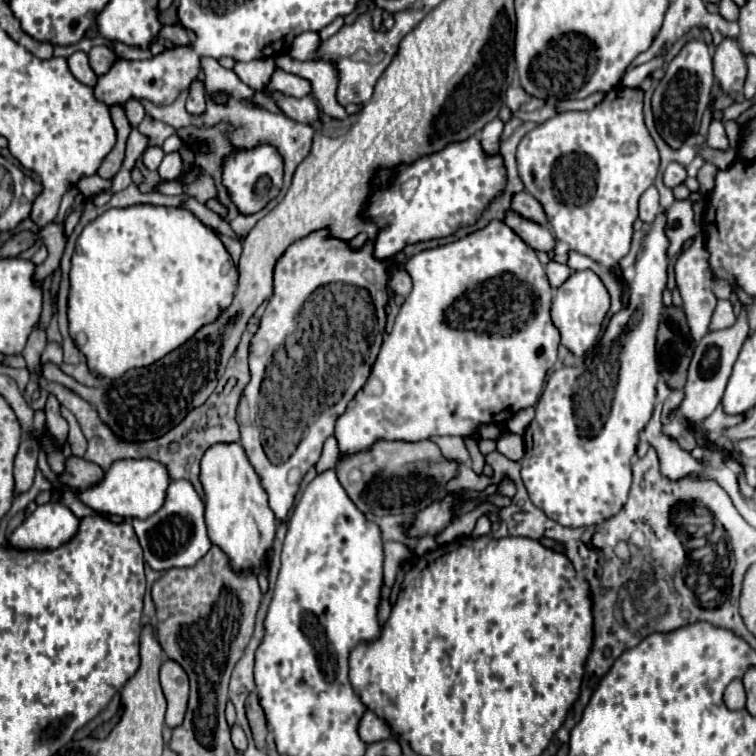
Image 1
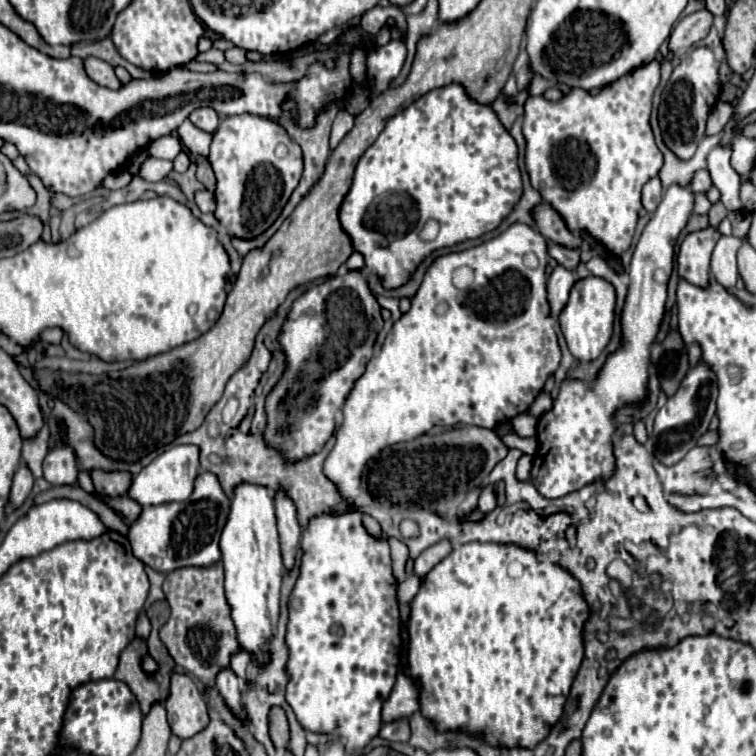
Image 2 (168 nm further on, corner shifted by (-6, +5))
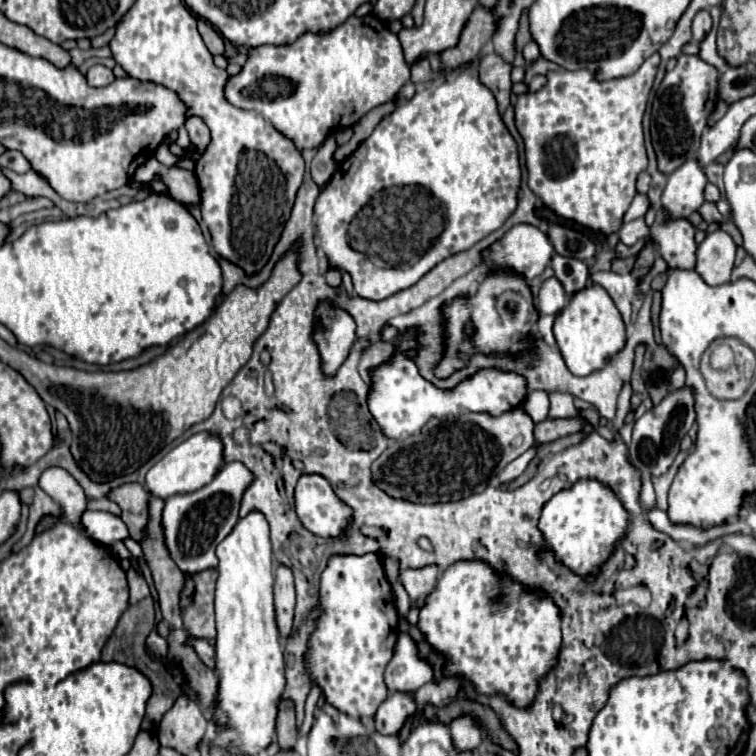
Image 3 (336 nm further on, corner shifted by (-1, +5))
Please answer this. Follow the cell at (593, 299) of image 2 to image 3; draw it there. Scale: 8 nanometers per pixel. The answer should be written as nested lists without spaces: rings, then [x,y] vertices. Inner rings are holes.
[[[597,284],[587,286],[585,290],[581,290],[581,294],[577,294],[577,298],[569,300],[569,306],[561,314],[557,314],[553,332],[565,366],[575,376],[589,376],[601,370],[619,350],[623,350],[627,342],[625,324],[619,310],[613,306],[609,294],[605,294],[605,290]]]

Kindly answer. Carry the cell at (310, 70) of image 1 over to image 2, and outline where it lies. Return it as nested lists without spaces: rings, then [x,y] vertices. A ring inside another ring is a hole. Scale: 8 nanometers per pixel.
[[[342,108],[342,110],[338,112],[338,116],[334,118],[334,124],[332,124],[332,134],[330,134],[330,144],[332,144],[332,148],[346,136],[346,132],[348,132],[352,126],[354,126],[354,118]]]

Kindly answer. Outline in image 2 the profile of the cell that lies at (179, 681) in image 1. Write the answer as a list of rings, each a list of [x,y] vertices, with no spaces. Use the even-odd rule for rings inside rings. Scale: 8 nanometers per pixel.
[[[172,672],[170,694],[166,698],[166,712],[172,734],[180,736],[182,740],[206,728],[208,706],[198,684],[188,674]]]

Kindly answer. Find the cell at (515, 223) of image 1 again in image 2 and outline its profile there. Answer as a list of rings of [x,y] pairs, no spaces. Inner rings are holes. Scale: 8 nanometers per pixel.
[[[554,242],[548,244],[548,254],[550,254],[558,264],[562,264],[562,266],[566,266],[566,268],[570,268],[570,270],[574,270],[574,268],[578,266],[578,262],[580,262],[580,250],[576,250],[576,248],[566,248],[566,246],[560,246],[560,244],[554,244]]]

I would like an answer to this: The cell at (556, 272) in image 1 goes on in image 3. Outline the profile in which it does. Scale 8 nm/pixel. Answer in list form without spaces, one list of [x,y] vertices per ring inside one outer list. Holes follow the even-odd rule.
[[[555,276],[543,282],[537,294],[537,302],[539,302],[537,308],[541,314],[559,314],[565,308],[567,304],[565,290],[561,290],[561,282],[557,282]]]

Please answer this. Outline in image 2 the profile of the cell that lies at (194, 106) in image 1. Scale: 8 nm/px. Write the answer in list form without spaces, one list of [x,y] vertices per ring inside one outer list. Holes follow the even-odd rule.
[[[196,108],[192,114],[190,114],[190,122],[194,126],[198,126],[200,130],[206,130],[206,132],[214,132],[218,128],[218,114],[214,108]]]

